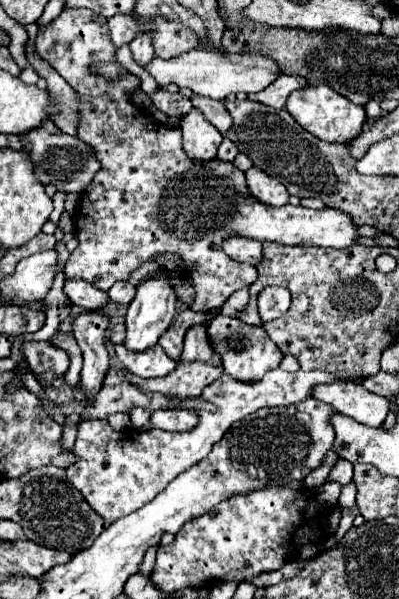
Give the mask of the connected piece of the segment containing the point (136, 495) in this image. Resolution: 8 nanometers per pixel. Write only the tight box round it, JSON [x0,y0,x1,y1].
[66,369,364,523]

